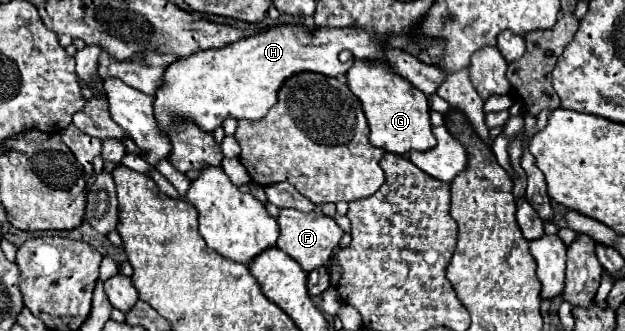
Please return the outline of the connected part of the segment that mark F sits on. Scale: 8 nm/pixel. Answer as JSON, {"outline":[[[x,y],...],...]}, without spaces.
{"outline":[[[282,208],[278,214],[278,224],[280,224],[280,238],[278,238],[278,248],[286,252],[290,258],[294,258],[304,272],[312,272],[318,266],[324,266],[334,252],[338,250],[338,242],[342,238],[342,228],[334,222],[334,218],[324,216],[320,212],[310,212],[302,214],[292,208]]]}

